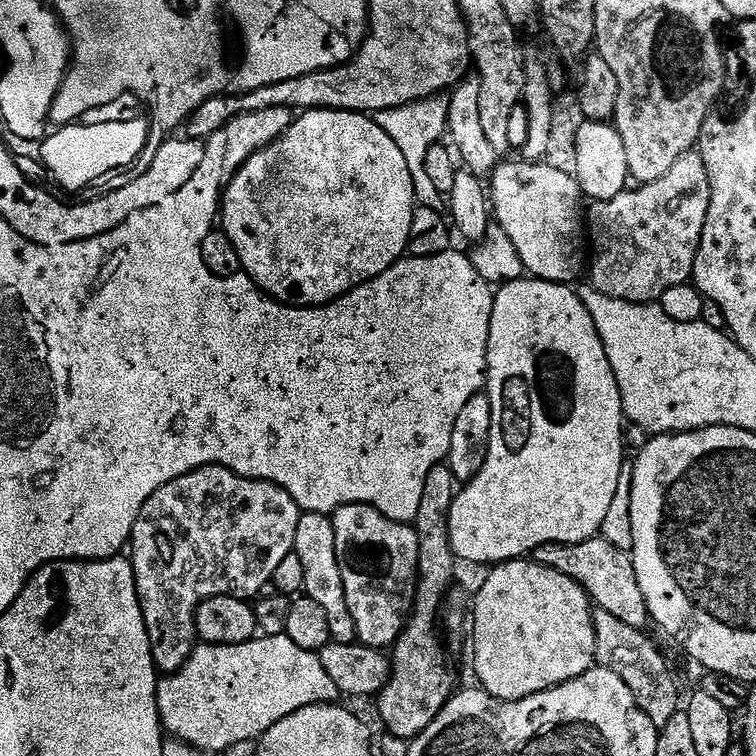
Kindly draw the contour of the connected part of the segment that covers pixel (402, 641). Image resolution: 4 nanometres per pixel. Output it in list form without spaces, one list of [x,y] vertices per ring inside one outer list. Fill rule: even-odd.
[[[447,463],[435,464],[430,474],[426,474],[426,486],[422,486],[422,502],[418,505],[418,518],[414,521],[420,547],[416,600],[412,604],[412,613],[408,615],[408,623],[390,649],[392,673],[388,675],[388,681],[380,689],[375,701],[376,708],[380,711],[380,720],[385,724],[383,727],[409,742],[422,734],[422,730],[426,730],[430,722],[434,722],[434,718],[444,709],[446,701],[454,694],[452,676],[444,669],[444,656],[440,653],[436,619],[439,616],[441,619],[442,609],[445,607],[444,595],[448,592],[452,571],[458,567],[448,537],[448,515],[457,488],[457,481]]]

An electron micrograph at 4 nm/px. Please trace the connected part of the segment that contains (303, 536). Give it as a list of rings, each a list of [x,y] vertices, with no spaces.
[[[305,512],[301,515],[296,530],[295,549],[298,558],[302,562],[304,571],[303,591],[322,610],[326,610],[326,622],[330,622],[330,634],[337,644],[354,644],[356,639],[356,623],[354,614],[350,614],[350,606],[346,606],[346,594],[342,586],[342,574],[336,557],[334,546],[334,526],[331,519],[322,512]]]

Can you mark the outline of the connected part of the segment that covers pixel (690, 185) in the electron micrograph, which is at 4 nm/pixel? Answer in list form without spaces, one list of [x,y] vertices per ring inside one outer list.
[[[699,151],[682,154],[662,178],[652,184],[637,187],[637,192],[625,190],[612,200],[593,199],[588,210],[588,236],[592,239],[592,292],[600,292],[606,298],[625,300],[635,304],[651,304],[659,301],[668,291],[687,285],[692,278],[694,258],[706,226],[706,214],[712,191],[706,166]]]

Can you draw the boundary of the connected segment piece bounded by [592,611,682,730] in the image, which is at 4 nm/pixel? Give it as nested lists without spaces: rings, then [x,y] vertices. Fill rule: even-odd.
[[[597,611],[592,617],[592,624],[596,627],[596,659],[603,667],[618,674],[626,686],[636,695],[636,704],[654,722],[657,730],[666,726],[670,718],[682,704],[682,696],[676,693],[676,680],[668,669],[662,653],[656,649],[656,644],[647,635],[647,631],[626,626],[614,614]]]

